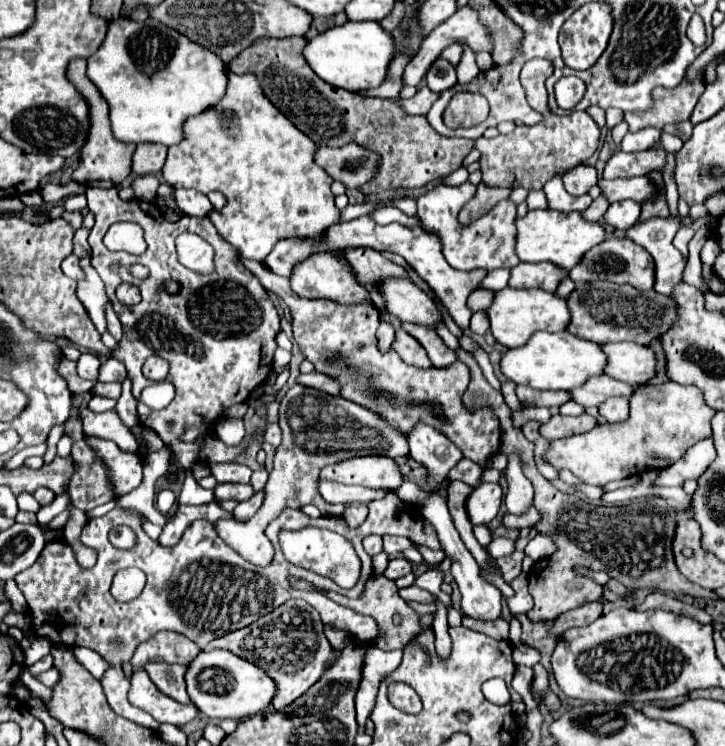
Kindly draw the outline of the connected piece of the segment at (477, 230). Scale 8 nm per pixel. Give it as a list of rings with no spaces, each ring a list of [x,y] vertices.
[[[470,181],[458,187],[438,183],[434,189],[418,197],[420,225],[424,231],[430,231],[432,235],[438,235],[438,239],[442,239],[444,259],[458,271],[486,269],[490,273],[494,269],[512,269],[514,265],[518,265],[520,259],[514,253],[516,203],[512,199],[502,199],[500,203],[494,205],[492,211],[482,215],[482,219],[476,219],[474,223],[468,223],[466,227],[462,227],[462,223],[458,223],[458,211],[468,199],[472,199]]]

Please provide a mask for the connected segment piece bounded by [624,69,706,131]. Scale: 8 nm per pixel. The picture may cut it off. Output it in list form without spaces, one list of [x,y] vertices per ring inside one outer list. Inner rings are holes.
[[[700,69],[698,75],[694,77],[694,81],[688,81],[684,77],[682,83],[674,89],[656,87],[652,91],[654,103],[652,103],[650,111],[628,111],[628,113],[624,113],[624,121],[630,125],[630,131],[638,131],[638,129],[648,127],[648,125],[662,129],[666,123],[688,121],[692,111],[694,111],[694,105],[698,103],[698,97],[706,89],[704,71],[706,69]]]

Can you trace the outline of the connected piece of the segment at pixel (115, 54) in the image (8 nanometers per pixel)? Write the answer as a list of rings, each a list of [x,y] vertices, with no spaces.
[[[116,19],[108,27],[102,47],[88,59],[88,79],[98,87],[110,105],[112,133],[124,143],[162,143],[174,145],[182,141],[182,123],[188,115],[198,115],[214,105],[226,89],[224,63],[212,51],[198,47],[178,31],[160,25],[154,19],[134,23],[132,19]]]

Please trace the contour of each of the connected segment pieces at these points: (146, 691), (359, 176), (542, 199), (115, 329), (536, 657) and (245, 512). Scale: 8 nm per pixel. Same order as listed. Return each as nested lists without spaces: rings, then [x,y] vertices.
[[[136,669],[132,673],[128,701],[134,707],[150,713],[158,723],[172,723],[176,727],[192,721],[198,715],[198,709],[192,703],[182,705],[160,693],[144,669]]]
[[[348,143],[344,147],[318,147],[316,163],[336,181],[342,181],[346,187],[358,189],[376,171],[378,155],[356,145]]]
[[[530,191],[528,207],[530,209],[546,209],[546,195],[544,195],[544,191]]]
[[[108,303],[108,307],[106,307],[106,319],[108,319],[108,333],[110,333],[116,341],[120,341],[120,337],[122,337],[122,323],[120,323],[118,315],[114,313],[114,309],[112,309],[110,303]]]
[[[524,645],[513,647],[512,656],[517,666],[528,665],[529,667],[533,667],[539,663],[541,658],[538,650]]]
[[[264,489],[256,491],[248,501],[238,503],[236,509],[234,509],[234,517],[236,519],[250,519],[258,511],[258,507],[262,505],[262,499],[264,499]]]

